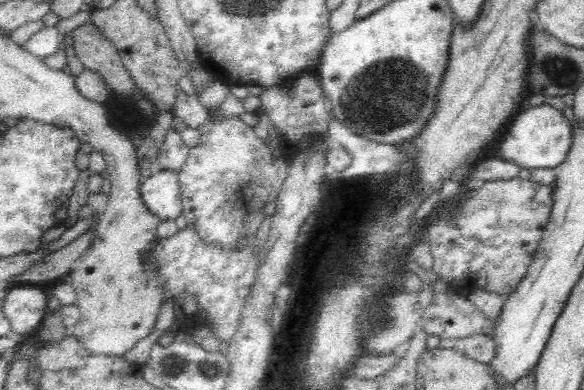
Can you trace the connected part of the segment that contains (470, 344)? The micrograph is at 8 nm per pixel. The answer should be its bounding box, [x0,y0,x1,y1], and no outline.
[438,334,495,364]

